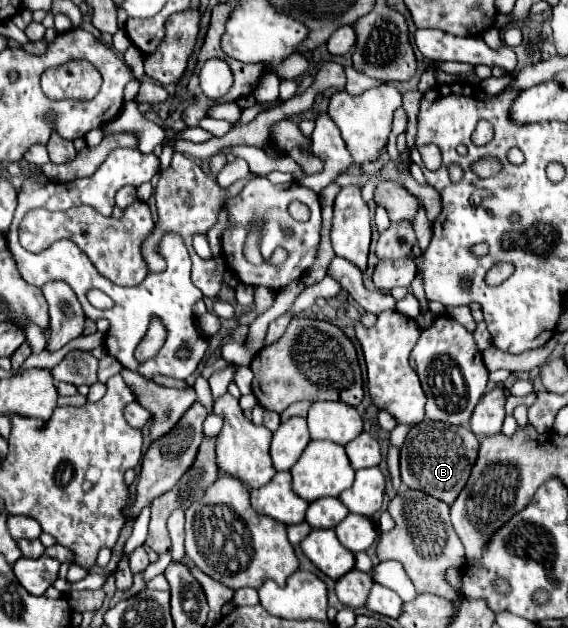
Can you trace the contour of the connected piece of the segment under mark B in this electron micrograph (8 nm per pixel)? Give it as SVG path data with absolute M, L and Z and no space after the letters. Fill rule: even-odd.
M423 420L413 424L401 446L401 482L413 490L431 494L447 504L463 490L471 466L475 464L479 438L465 426L451 426L449 422Z

